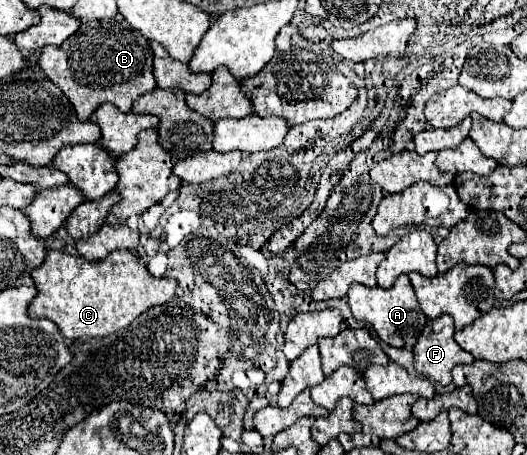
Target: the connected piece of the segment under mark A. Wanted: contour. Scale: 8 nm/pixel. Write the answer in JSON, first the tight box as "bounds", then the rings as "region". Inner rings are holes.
{"bounds":[347,275,427,349],"region":[[[401,275],[391,289],[381,289],[381,287],[367,287],[361,283],[351,285],[347,293],[347,303],[353,311],[353,317],[357,321],[369,323],[375,333],[391,347],[401,347],[401,349],[413,349],[417,337],[423,333],[423,327],[427,323],[427,317],[423,315],[417,297],[413,293],[411,281],[407,275]]]}

